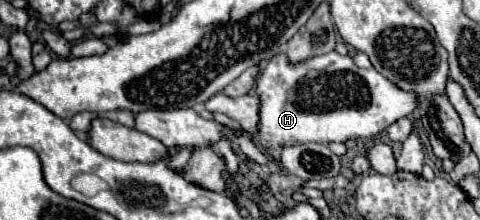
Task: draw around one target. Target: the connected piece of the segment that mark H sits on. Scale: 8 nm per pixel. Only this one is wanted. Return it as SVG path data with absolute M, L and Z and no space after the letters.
M336 51L296 67L288 65L286 55L276 55L264 67L260 83L256 81L256 91L262 103L258 143L264 149L288 143L344 143L354 137L372 137L418 107L416 93L396 87L376 69L356 67L350 55L344 57Z

